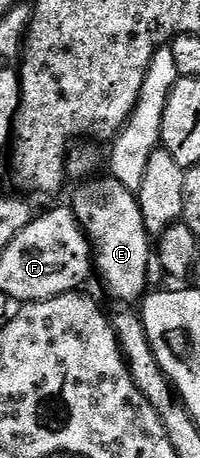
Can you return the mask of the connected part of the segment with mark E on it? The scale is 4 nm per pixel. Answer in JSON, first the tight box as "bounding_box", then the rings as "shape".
{"bounding_box":[72,177,152,302],"shape":[[[114,177],[83,180],[74,193],[72,208],[93,249],[93,268],[102,285],[118,301],[141,302],[147,292],[146,272],[152,269],[152,237],[146,232],[137,196]]]}

